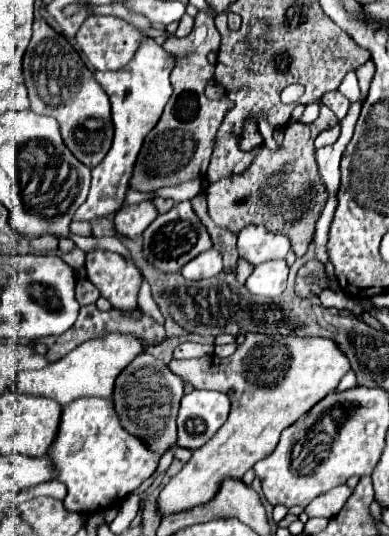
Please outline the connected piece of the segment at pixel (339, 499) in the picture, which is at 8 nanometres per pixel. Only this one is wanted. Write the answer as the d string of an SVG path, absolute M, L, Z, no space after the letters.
M336 486L330 492L314 498L308 506L306 506L306 514L308 516L322 516L322 518L334 518L342 506L346 504L346 500L350 498L352 488L348 486Z

